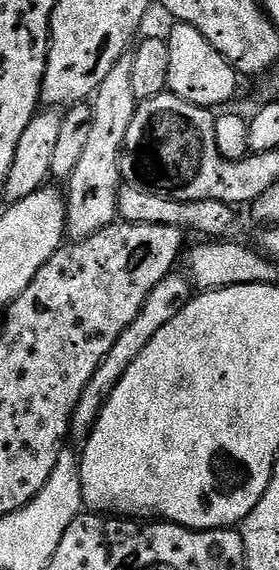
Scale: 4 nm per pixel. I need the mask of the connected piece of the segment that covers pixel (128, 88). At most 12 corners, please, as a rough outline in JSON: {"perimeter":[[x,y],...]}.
{"perimeter":[[132,56],[94,93],[92,131],[68,179],[66,231],[119,220],[122,144],[139,104]]}

